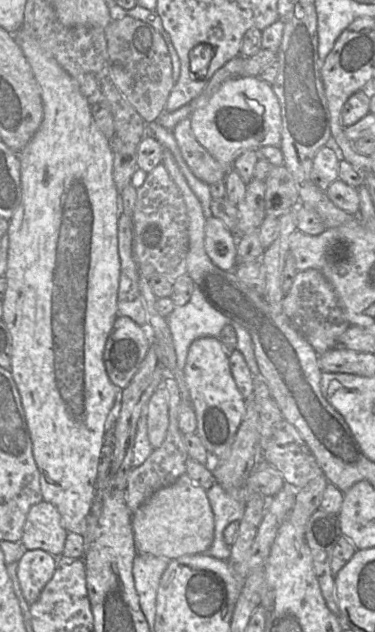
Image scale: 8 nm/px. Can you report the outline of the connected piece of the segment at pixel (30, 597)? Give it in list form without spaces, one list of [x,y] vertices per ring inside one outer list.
[[[42,549],[27,550],[18,561],[17,577],[24,599],[29,605],[35,603],[46,584],[52,579],[57,557]]]

